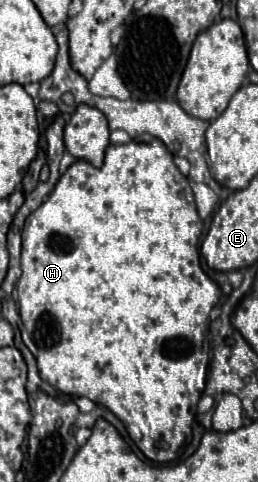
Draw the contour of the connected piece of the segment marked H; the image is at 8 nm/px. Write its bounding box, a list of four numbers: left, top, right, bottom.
[17,139,220,463]

